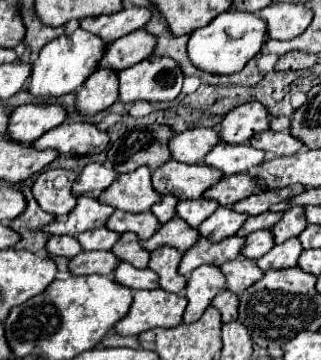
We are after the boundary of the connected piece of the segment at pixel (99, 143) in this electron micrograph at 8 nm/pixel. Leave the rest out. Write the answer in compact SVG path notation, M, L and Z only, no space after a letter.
M63 123L51 129L33 145L37 149L55 149L61 155L95 155L101 153L109 143L107 131L99 129L95 123Z

